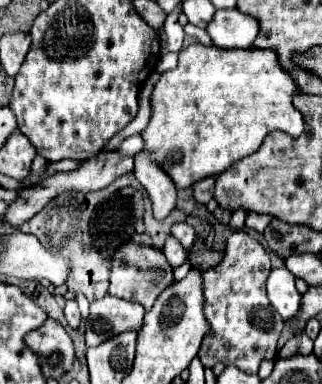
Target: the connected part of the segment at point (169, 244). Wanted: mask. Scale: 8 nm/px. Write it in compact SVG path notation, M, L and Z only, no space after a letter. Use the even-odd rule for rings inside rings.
M168 236L162 252L164 252L164 256L168 258L168 262L170 262L172 268L182 266L184 260L186 260L186 250L182 248L182 244L180 244L178 240L174 240L174 236Z

